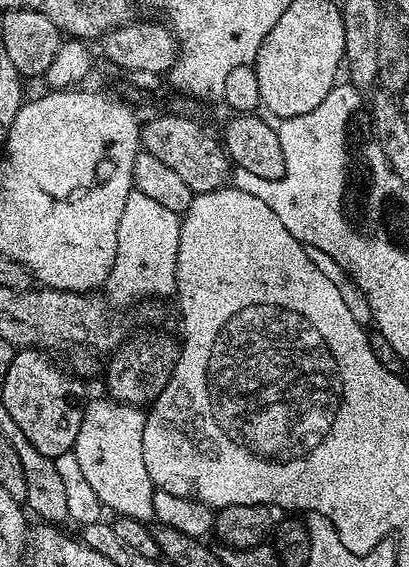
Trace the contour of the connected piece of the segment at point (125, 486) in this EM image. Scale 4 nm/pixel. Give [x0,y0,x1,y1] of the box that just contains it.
[73,398,156,522]

